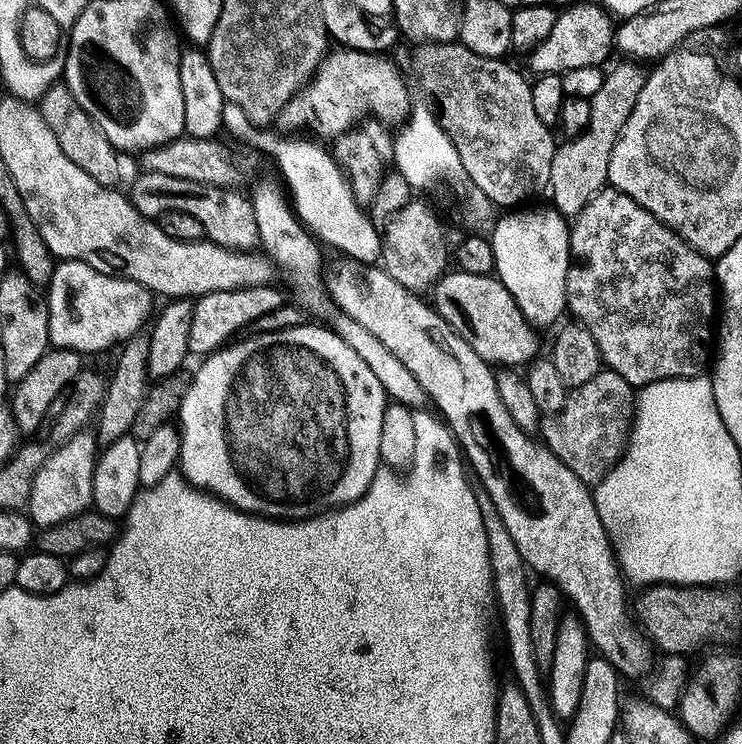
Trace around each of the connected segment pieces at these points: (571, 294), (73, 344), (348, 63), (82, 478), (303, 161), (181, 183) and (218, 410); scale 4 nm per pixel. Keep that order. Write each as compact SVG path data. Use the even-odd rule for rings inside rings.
M606 186L586 206L570 224L570 242L571 261L568 266L568 277L566 278L566 298L568 299L567 311L573 312L575 323L586 326L590 334L594 334L594 342L598 342L600 358L605 369L616 371L631 386L643 386L653 384L659 380L680 379L682 377L696 377L703 375L707 369L710 358L710 348L706 342L710 338L710 332L714 330L714 319L718 310L718 290L715 283L715 265L713 261L701 252L698 252L686 243L681 236L672 228L667 228L650 210L638 206L634 198L622 194L617 188Z
M60 260L57 263L46 285L46 299L51 347L71 348L81 354L104 352L107 348L123 345L149 323L154 312L154 296L147 288L121 276L102 274L81 260Z
M343 46L331 49L318 70L276 116L275 125L286 134L309 126L315 137L335 140L368 117L389 126L404 124L414 105L408 84L385 53L358 51Z
M81 430L67 437L60 449L49 451L44 465L34 474L34 486L26 512L33 525L43 530L58 522L66 522L93 507L92 491L98 457L98 441L95 431Z
M286 134L263 136L256 148L272 156L282 174L292 207L305 228L321 243L342 250L343 255L359 264L375 265L381 254L382 234L363 213L361 205L354 198L353 188L340 164L331 151L317 139L298 136L292 148L292 168L288 162L288 146L291 137Z
M141 171L139 175L132 184L130 199L142 215L158 218L166 210L186 210L186 214L194 214L194 218L202 222L205 237L213 244L239 252L251 252L259 245L254 206L251 199L245 194L243 196L240 190L190 182L186 178L172 178L170 174Z
M307 322L277 332L257 332L250 335L249 340L237 339L203 357L204 365L197 372L195 370L191 377L188 393L182 398L178 413L178 421L180 420L178 468L185 480L198 488L207 489L240 511L267 516L274 520L307 520L308 517L316 516L320 512L341 508L343 504L353 504L358 498L362 498L362 494L366 494L370 482L382 467L378 441L382 438L382 418L390 400L385 395L382 383L378 382L378 378L374 376L369 366L366 366L366 362L330 327L319 328L318 325L320 324L316 322Z

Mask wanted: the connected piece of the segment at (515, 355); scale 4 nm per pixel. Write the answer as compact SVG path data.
M459 270L445 272L430 293L430 303L444 321L490 365L527 365L537 359L540 340L537 329L522 314L518 302L495 275L470 274Z

